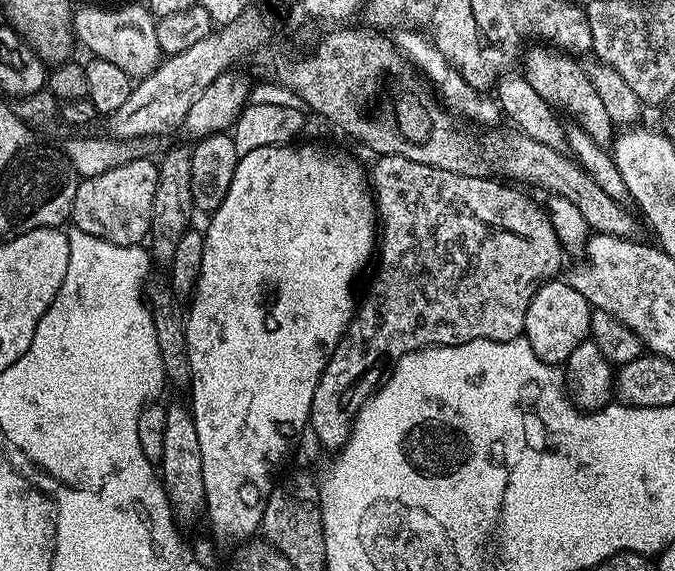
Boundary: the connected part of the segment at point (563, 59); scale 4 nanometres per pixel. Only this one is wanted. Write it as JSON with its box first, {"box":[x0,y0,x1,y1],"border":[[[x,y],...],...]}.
{"box":[522,44,614,145],"border":[[[537,44],[525,49],[522,56],[522,74],[535,91],[546,102],[557,109],[564,108],[570,115],[576,116],[577,127],[586,130],[590,138],[599,144],[609,145],[614,138],[614,125],[603,105],[602,98],[589,79],[587,69],[580,66],[573,55],[563,53],[546,44]]]}

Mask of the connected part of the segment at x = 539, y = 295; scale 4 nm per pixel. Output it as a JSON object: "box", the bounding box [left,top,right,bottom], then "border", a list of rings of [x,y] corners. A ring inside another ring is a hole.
{"box":[523,279,594,365],"border":[[[567,279],[547,280],[534,294],[530,306],[526,310],[523,339],[530,342],[534,354],[547,364],[563,365],[574,354],[574,346],[578,346],[590,336],[590,318],[594,309]]]}

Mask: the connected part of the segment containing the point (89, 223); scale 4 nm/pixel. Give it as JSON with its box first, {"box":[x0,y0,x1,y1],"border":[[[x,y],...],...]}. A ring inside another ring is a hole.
{"box":[70,159,158,246],"border":[[[148,159],[128,161],[125,165],[106,170],[104,174],[81,179],[70,217],[74,227],[118,246],[143,245],[150,230],[154,190],[158,186],[157,161]]]}

